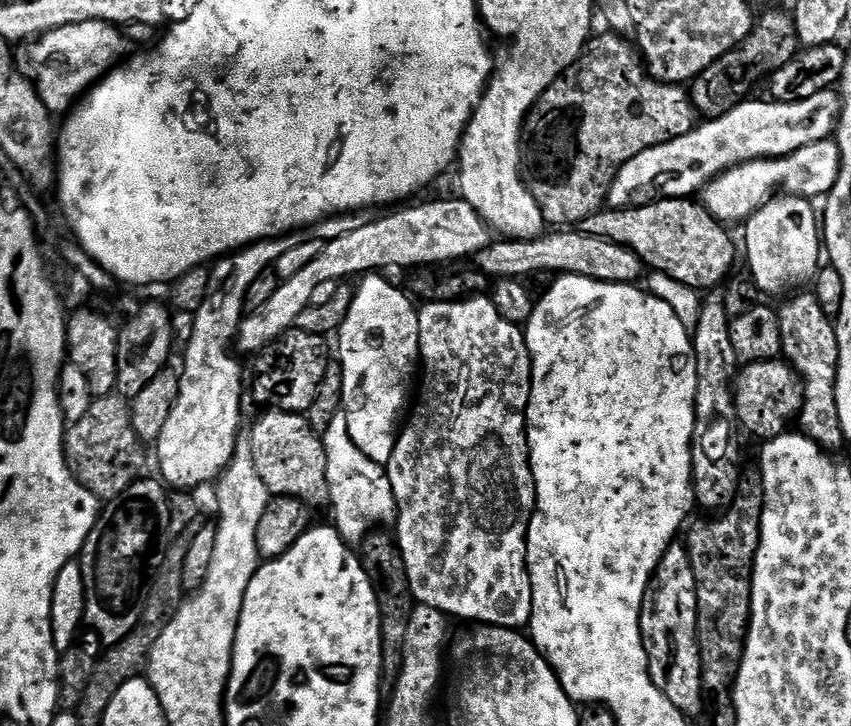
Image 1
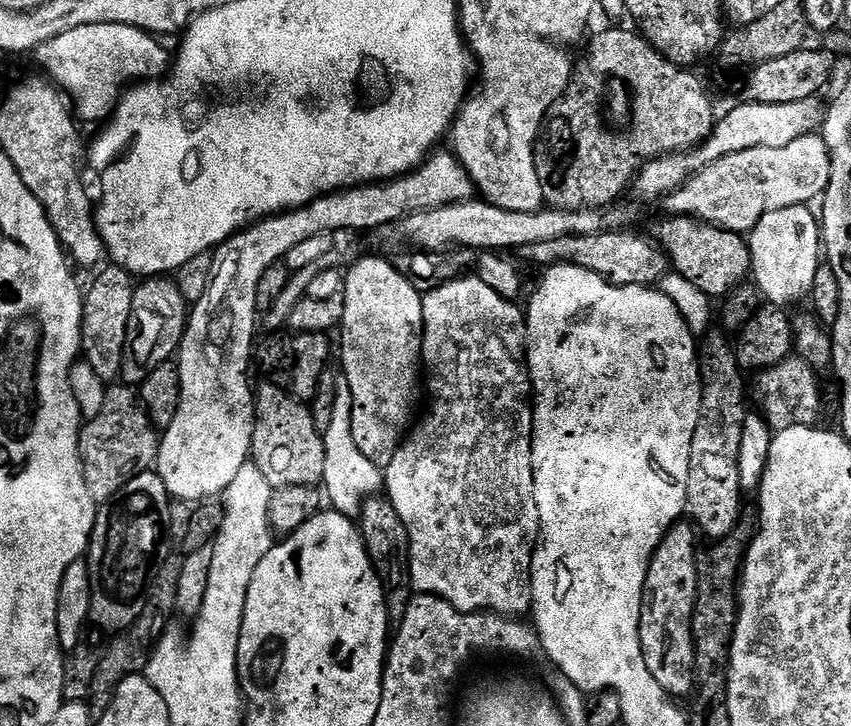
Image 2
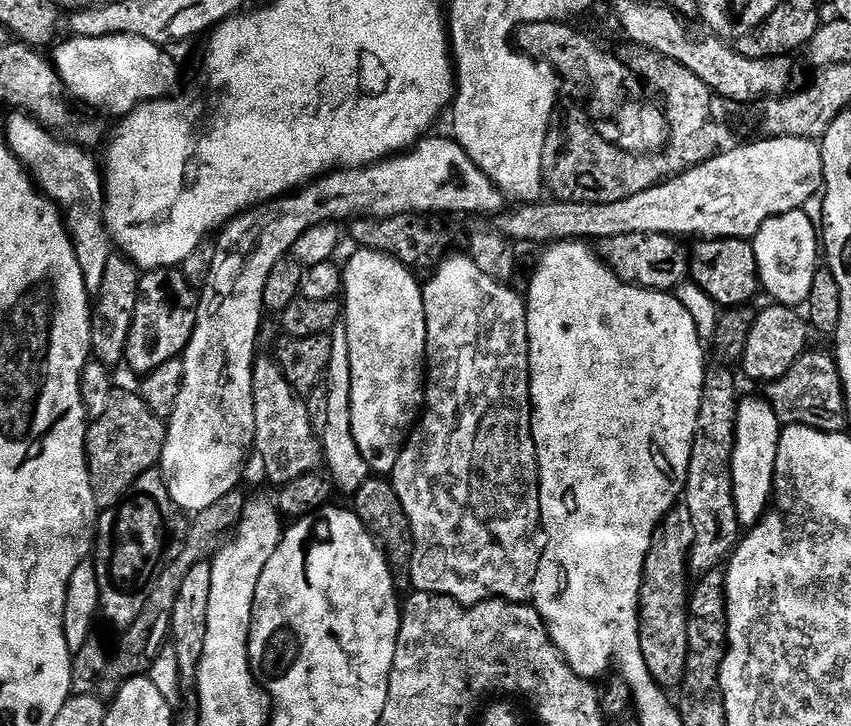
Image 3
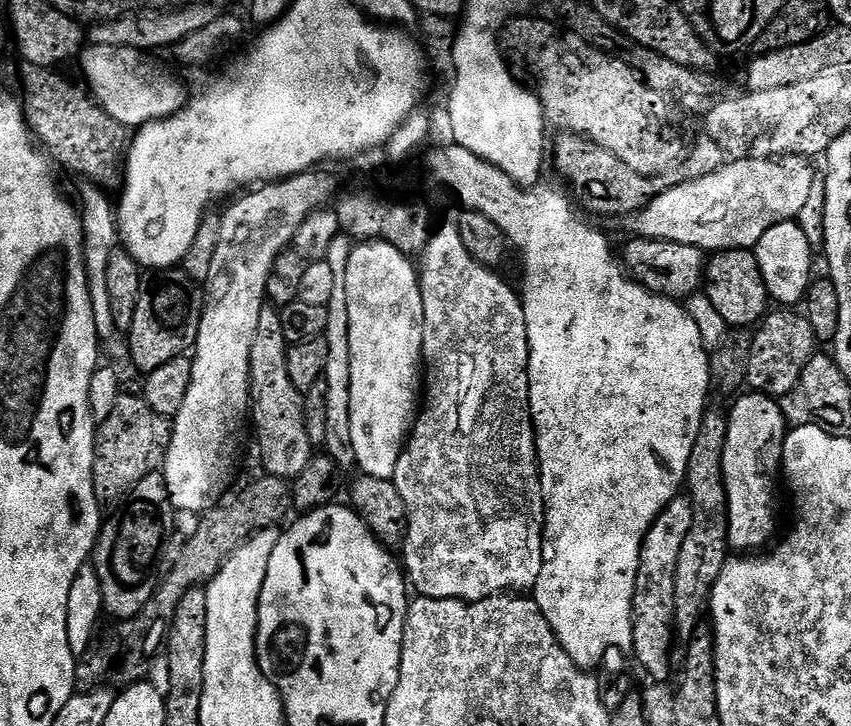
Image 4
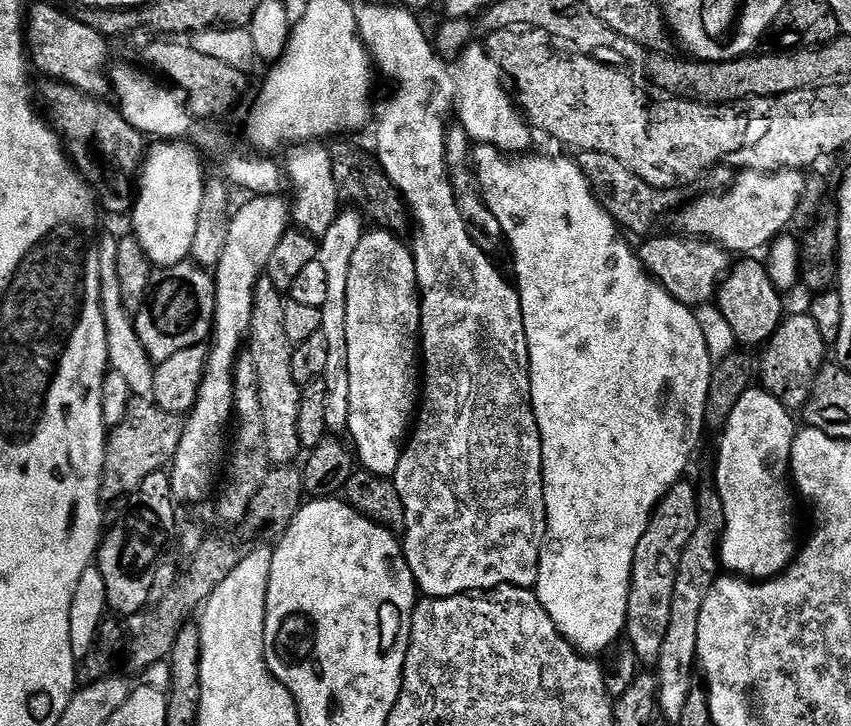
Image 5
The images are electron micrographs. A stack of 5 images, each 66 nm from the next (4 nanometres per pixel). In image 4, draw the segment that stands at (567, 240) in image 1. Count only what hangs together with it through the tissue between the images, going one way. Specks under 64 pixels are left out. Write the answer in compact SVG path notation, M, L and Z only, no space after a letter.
M632 238L624 248L624 256L622 252L622 264L627 275L635 283L658 296L667 296L668 299L677 302L687 301L689 296L697 295L706 276L705 253L689 244L679 244L669 240Z

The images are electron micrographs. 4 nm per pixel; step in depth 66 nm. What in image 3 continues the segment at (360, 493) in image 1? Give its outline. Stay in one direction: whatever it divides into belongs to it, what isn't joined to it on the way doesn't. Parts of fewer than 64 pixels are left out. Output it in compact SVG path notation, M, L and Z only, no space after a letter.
M337 326L330 333L330 351L328 353L328 371L326 373L328 401L326 402L326 430L322 433L322 460L328 463L327 475L333 485L347 494L355 494L362 482L370 479L370 473L362 454L358 454L358 446L354 442L354 434L350 426L350 360L348 343L343 327Z

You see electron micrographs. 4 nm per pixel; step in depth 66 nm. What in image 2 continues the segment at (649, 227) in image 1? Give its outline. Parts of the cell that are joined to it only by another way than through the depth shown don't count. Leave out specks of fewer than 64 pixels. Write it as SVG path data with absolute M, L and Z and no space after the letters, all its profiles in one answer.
M669 215L656 228L654 240L663 248L671 267L686 282L694 282L709 298L724 298L737 286L749 279L752 271L752 255L747 239L739 232L727 232L705 224L691 216Z

